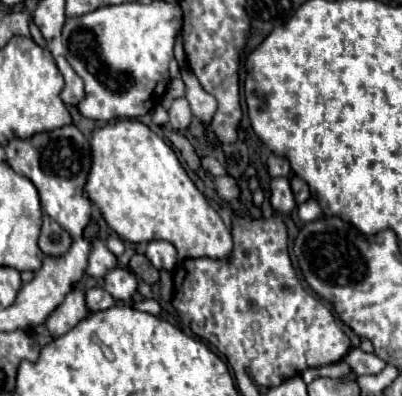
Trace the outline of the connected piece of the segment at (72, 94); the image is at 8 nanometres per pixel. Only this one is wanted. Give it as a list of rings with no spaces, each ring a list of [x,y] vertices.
[[[57,56],[55,58],[55,64],[61,72],[61,76],[65,78],[65,86],[61,90],[61,100],[65,104],[77,104],[85,98],[85,90],[83,90],[83,80],[73,72],[73,68],[69,66],[69,62],[63,58],[63,56]]]

